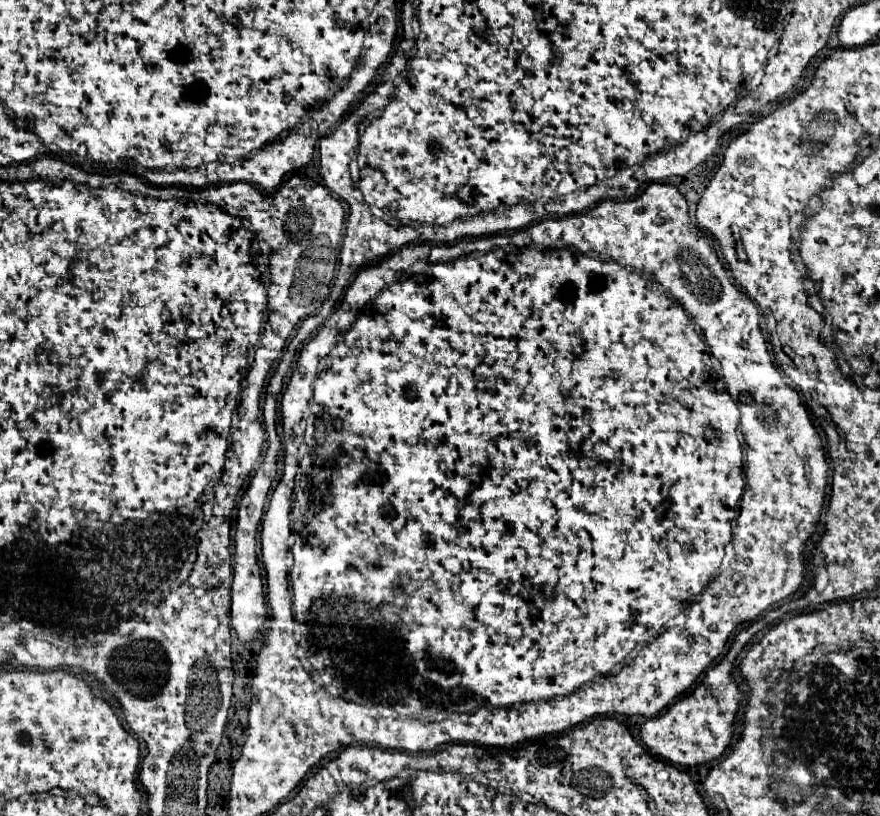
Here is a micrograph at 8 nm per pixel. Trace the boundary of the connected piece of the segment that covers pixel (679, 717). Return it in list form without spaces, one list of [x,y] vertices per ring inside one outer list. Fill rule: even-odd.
[[[760,618],[758,622],[750,624],[748,628],[740,630],[730,646],[730,652],[720,660],[718,664],[718,680],[710,682],[708,678],[704,678],[696,690],[688,696],[684,696],[682,700],[674,702],[666,714],[660,714],[656,718],[648,718],[642,726],[640,726],[640,740],[642,744],[656,756],[670,760],[674,764],[680,766],[696,766],[696,764],[706,764],[712,762],[716,758],[722,756],[722,752],[726,750],[726,746],[730,744],[730,734],[732,734],[732,722],[734,722],[734,714],[738,710],[740,704],[740,692],[736,688],[736,684],[730,678],[732,666],[736,656],[740,654],[742,646],[746,642],[752,640],[752,636],[766,628],[768,618]]]

